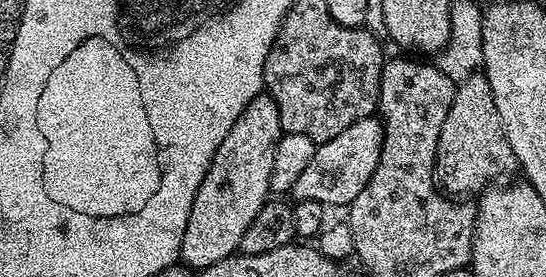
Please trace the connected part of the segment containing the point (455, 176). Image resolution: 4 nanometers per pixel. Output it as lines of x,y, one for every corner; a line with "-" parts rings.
485,73
468,76
457,83
452,108
448,108
444,128
440,128
438,151
434,157
437,185
450,196
478,196
515,166
514,153
508,144
500,112
496,112
496,100
492,100
492,88

